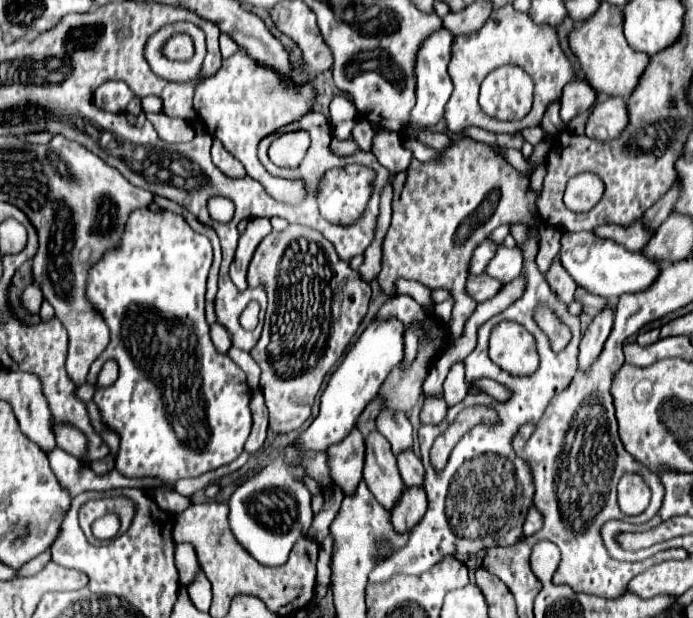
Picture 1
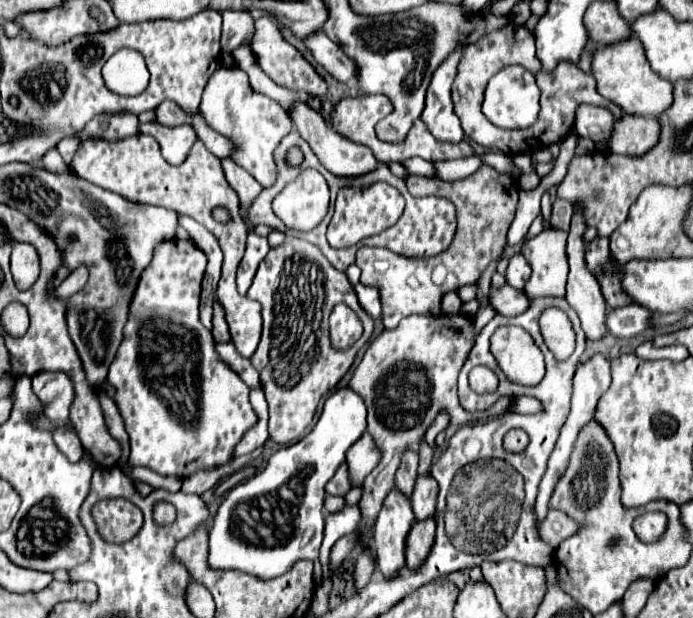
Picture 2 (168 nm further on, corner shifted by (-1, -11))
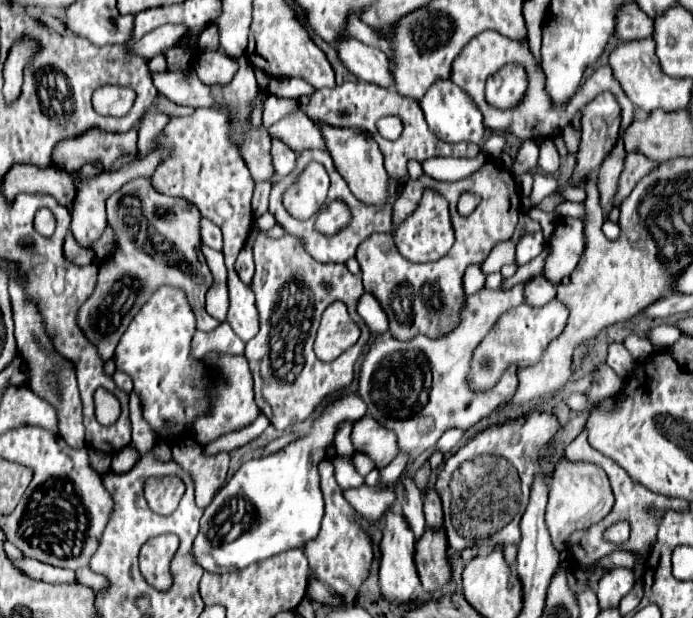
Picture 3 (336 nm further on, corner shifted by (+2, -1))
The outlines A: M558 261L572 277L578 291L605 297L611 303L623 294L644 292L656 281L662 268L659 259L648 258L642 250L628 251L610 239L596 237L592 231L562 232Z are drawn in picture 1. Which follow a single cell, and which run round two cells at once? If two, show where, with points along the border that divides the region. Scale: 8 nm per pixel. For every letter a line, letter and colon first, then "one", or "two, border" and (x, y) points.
A: one

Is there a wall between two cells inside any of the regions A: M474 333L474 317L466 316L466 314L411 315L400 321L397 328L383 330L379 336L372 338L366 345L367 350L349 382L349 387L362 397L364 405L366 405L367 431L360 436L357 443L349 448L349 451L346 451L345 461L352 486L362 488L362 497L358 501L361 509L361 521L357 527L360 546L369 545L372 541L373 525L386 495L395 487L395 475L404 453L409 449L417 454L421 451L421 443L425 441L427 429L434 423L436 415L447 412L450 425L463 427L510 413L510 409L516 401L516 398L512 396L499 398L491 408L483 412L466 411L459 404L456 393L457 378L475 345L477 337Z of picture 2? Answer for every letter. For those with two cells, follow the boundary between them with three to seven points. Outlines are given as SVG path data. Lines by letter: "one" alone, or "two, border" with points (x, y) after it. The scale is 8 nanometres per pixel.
A: two, border (367, 430), (380, 451), (381, 457), (365, 476), (361, 485)

